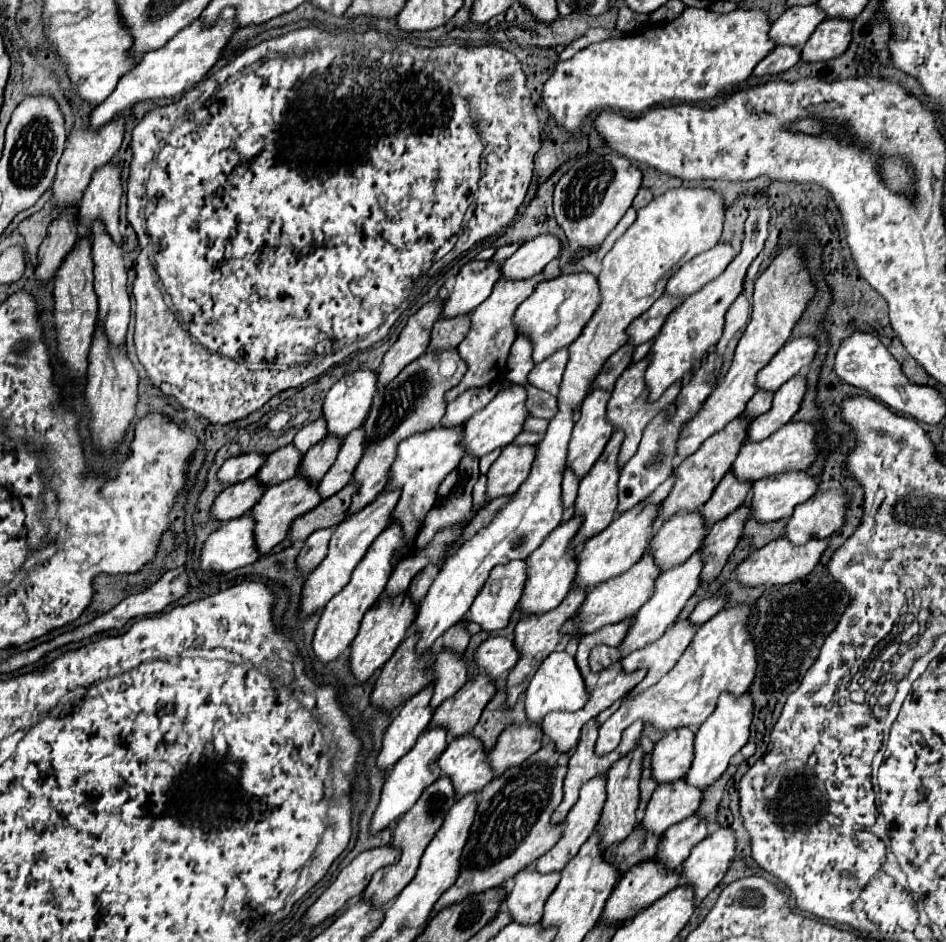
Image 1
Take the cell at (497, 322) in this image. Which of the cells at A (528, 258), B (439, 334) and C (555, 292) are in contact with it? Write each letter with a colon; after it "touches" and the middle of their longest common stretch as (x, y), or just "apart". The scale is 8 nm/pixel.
A: touches (521, 279)
B: touches (466, 333)
C: touches (520, 303)

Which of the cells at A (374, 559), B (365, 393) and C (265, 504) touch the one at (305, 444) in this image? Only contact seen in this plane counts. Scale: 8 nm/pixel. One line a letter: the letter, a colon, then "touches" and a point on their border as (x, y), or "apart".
A: apart
B: touches (325, 425)
C: apart

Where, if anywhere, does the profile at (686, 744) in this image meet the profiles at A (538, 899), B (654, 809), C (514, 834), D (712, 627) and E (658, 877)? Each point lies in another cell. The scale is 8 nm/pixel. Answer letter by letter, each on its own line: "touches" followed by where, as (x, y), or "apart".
A: apart
B: touches (671, 782)
C: apart
D: touches (679, 728)
E: apart

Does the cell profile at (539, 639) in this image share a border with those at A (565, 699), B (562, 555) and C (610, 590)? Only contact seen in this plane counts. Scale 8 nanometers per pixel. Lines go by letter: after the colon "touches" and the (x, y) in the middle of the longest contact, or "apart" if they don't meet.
A: touches (539, 666)
B: touches (549, 610)
C: touches (570, 617)

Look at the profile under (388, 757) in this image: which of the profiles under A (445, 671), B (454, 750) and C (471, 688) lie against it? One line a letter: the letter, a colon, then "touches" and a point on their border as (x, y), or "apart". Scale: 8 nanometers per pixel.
A: touches (430, 698)
B: apart
C: touches (430, 719)

